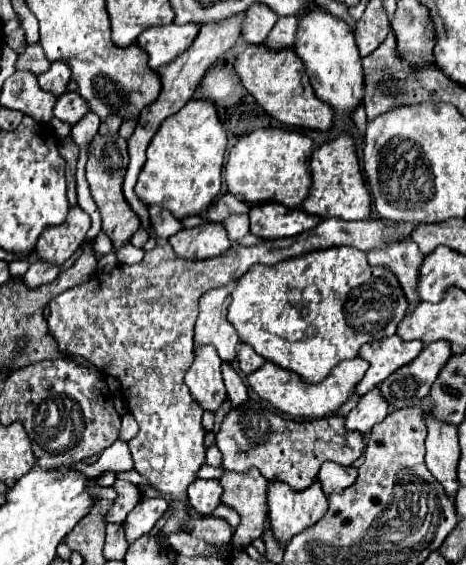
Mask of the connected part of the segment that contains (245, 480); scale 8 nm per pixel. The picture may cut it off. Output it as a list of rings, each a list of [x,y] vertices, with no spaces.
[[[251,469],[249,473],[225,471],[219,483],[223,485],[221,503],[237,511],[241,517],[241,523],[233,535],[233,545],[241,549],[243,545],[249,545],[253,539],[263,535],[269,513],[267,509],[269,481],[263,479],[263,475],[259,475],[257,469]]]

